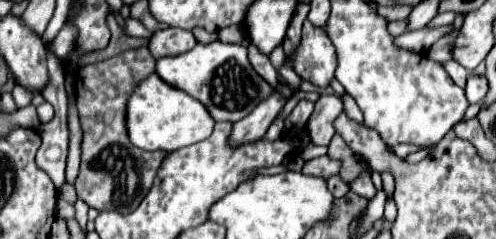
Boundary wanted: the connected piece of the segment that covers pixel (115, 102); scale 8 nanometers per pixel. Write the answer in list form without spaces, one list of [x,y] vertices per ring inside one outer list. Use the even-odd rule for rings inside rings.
[[[146,46],[130,48],[108,60],[86,64],[76,74],[76,100],[82,124],[82,162],[74,182],[76,194],[90,208],[114,210],[120,214],[132,212],[148,194],[152,180],[166,152],[142,152],[128,140],[124,126],[124,108],[134,86],[154,72],[154,56]]]

